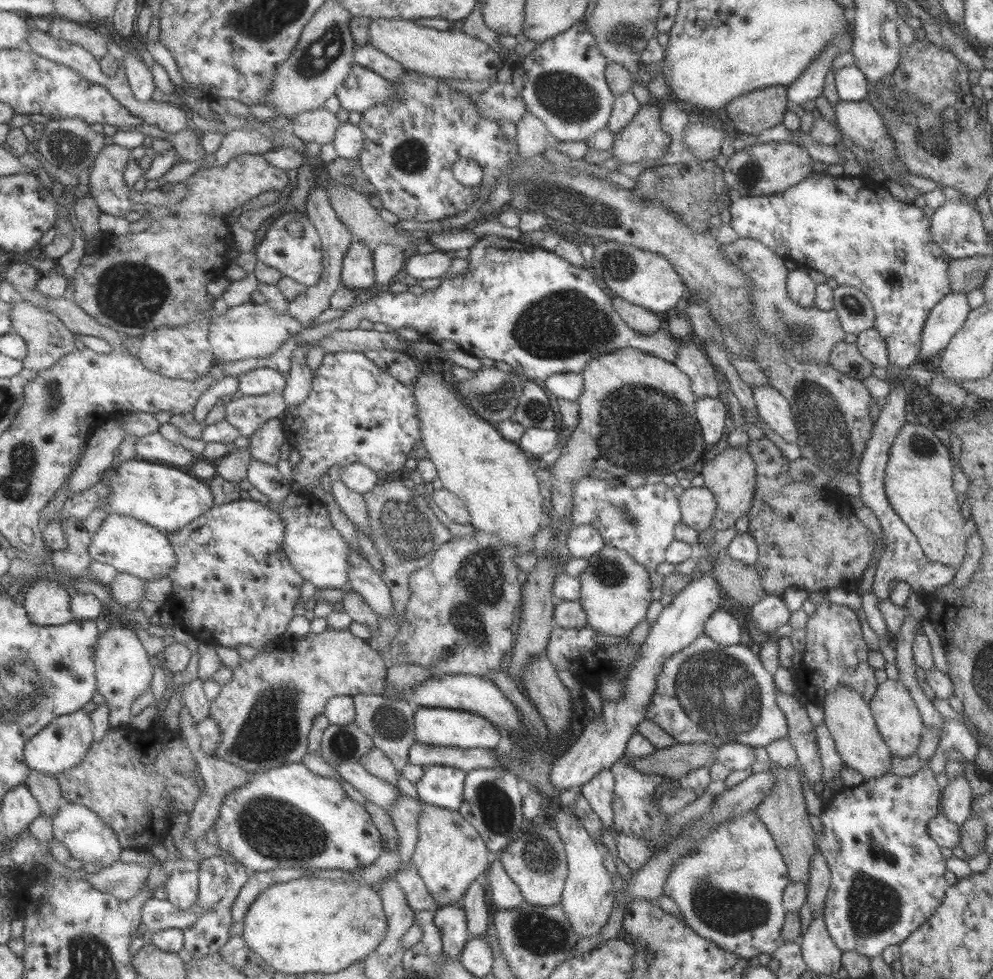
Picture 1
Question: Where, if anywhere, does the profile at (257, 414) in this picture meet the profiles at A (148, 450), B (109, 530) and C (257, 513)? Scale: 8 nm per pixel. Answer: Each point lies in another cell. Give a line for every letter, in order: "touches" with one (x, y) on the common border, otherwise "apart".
A: apart
B: apart
C: apart

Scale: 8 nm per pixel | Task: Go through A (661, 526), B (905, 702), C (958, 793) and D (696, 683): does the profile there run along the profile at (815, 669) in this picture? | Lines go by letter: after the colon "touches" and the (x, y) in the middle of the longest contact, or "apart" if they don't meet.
A: apart
B: touches (873, 692)
C: apart
D: apart

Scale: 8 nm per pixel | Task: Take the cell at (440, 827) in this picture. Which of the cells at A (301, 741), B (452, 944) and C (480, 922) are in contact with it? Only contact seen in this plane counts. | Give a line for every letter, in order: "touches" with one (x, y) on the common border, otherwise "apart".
A: apart
B: touches (449, 903)
C: touches (465, 890)

